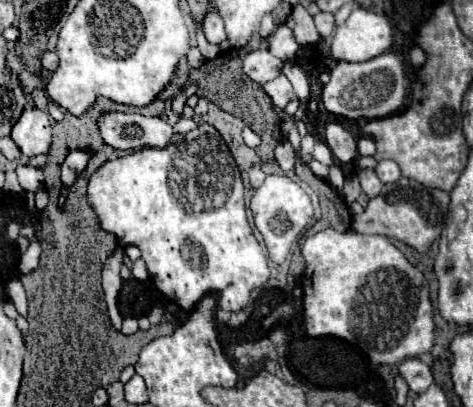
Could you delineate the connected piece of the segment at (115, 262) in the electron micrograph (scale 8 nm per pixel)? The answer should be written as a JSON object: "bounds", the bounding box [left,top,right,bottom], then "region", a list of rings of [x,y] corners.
{"bounds":[103,246,125,330],"region":[[[117,246],[109,258],[103,264],[103,290],[105,290],[105,301],[107,303],[110,320],[116,330],[121,330],[123,318],[117,306],[117,296],[122,287],[122,278],[119,276],[119,268],[123,264],[125,250],[123,246]]]}

